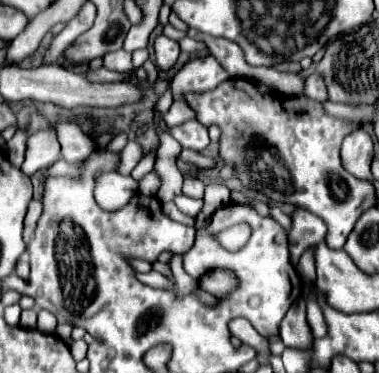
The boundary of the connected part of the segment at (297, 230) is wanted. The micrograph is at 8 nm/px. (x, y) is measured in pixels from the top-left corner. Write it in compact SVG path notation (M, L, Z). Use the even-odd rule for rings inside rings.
M297 209L293 213L293 229L289 233L291 263L297 265L301 253L307 251L311 245L325 241L325 235L327 235L327 227L325 227L323 219L319 219L317 215L313 215L305 209Z

